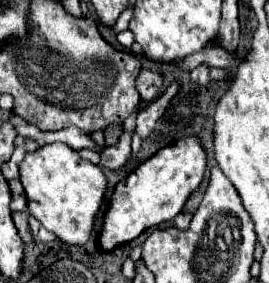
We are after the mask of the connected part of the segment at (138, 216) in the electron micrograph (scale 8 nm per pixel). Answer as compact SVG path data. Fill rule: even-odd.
M196 137L180 139L178 143L168 145L160 149L154 157L146 159L136 171L132 171L116 185L110 197L108 209L104 213L102 231L98 235L100 251L114 251L116 247L126 245L138 235L142 235L146 229L172 221L182 211L190 193L202 183L204 171L206 153Z

